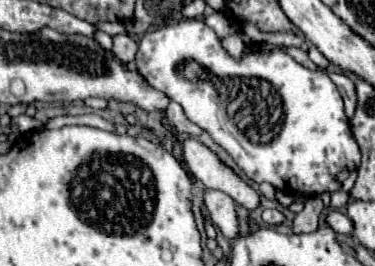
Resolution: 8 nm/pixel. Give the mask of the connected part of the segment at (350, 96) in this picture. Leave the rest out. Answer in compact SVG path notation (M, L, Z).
M324 68L322 72L326 72L330 76L330 80L338 86L342 98L344 98L344 106L346 106L346 116L352 118L354 114L354 108L356 108L356 90L354 90L354 82L342 74L342 72L330 72L328 68Z

